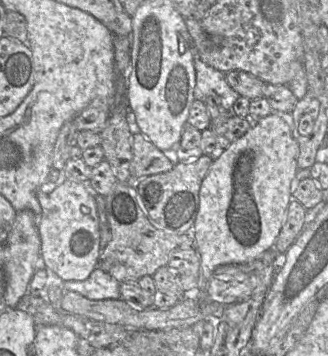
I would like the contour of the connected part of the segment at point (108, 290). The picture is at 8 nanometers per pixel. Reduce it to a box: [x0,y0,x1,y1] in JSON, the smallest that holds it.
[64,267,120,300]

